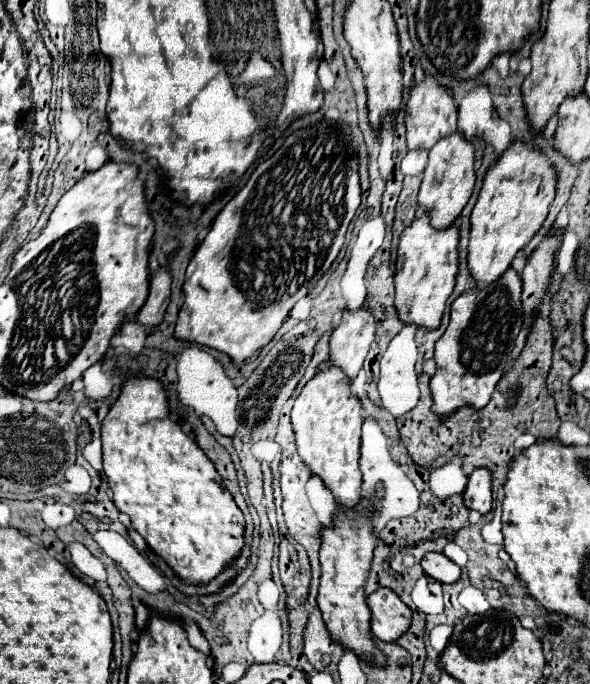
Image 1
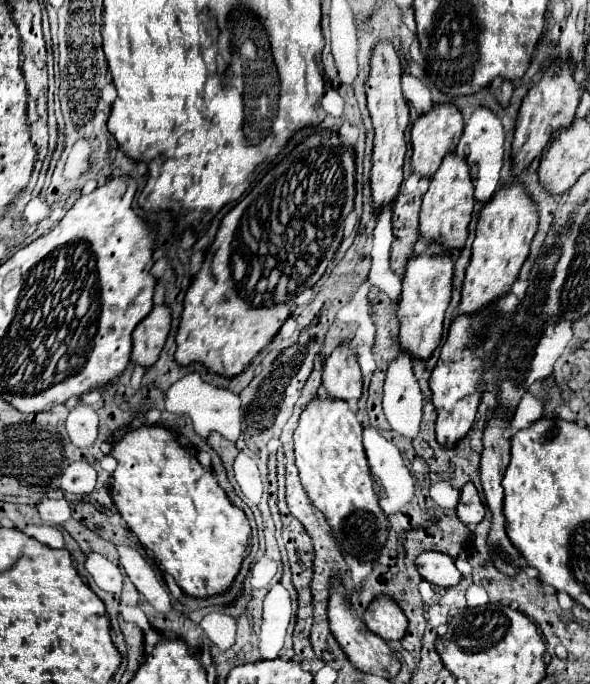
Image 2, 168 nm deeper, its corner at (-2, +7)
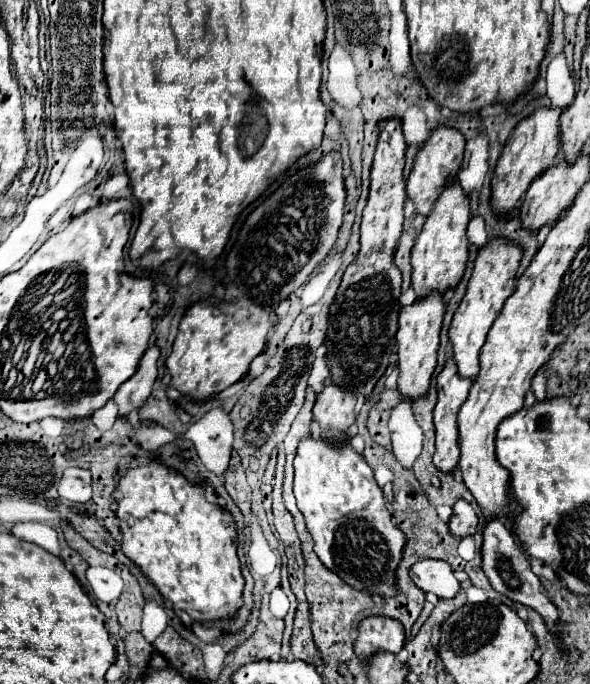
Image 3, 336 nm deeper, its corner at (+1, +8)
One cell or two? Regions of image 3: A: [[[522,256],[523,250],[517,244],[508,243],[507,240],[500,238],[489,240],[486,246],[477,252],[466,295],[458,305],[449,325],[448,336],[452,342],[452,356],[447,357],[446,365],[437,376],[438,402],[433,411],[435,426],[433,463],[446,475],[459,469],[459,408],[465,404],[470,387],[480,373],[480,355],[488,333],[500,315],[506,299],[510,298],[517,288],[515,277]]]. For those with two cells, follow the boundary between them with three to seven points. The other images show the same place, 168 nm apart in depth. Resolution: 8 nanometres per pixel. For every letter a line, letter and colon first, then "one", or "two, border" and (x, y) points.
A: two, border (452, 357), (457, 373), (461, 377), (472, 381)

